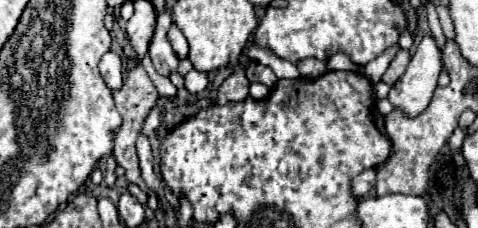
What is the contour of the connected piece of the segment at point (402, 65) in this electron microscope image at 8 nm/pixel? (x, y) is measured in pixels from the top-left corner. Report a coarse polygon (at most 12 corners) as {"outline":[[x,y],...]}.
{"outline":[[400,50],[384,72],[382,82],[394,86],[404,74],[410,54]]}

